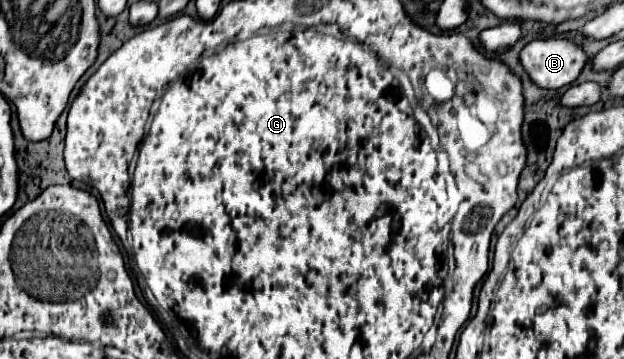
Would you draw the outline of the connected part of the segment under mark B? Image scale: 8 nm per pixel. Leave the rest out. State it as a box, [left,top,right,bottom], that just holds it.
[521,39,587,89]

